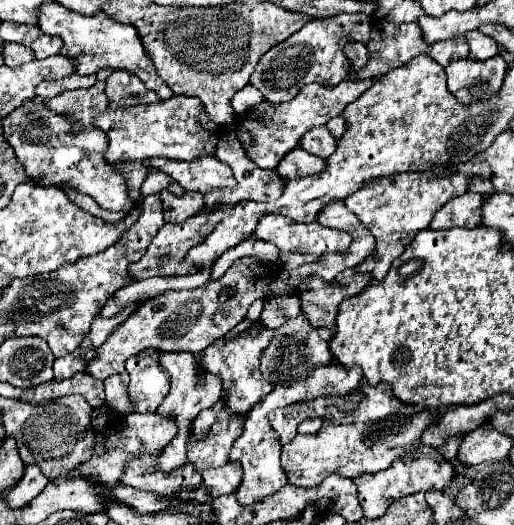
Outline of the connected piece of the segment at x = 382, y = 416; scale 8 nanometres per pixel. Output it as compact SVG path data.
M384 382L378 386L360 384L360 390L364 392L364 398L362 406L354 410L354 418L324 424L316 434L298 434L292 442L282 446L280 463L288 474L288 484L314 488L330 474L342 474L344 478L354 480L358 474L386 470L398 458L414 454L414 450L422 446L422 432L442 418L442 412L404 404Z

